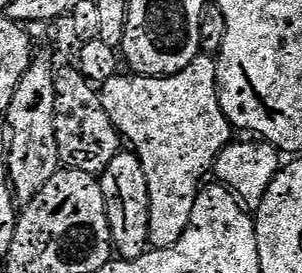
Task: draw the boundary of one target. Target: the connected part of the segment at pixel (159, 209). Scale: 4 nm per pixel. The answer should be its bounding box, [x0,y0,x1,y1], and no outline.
[104,73,231,253]

